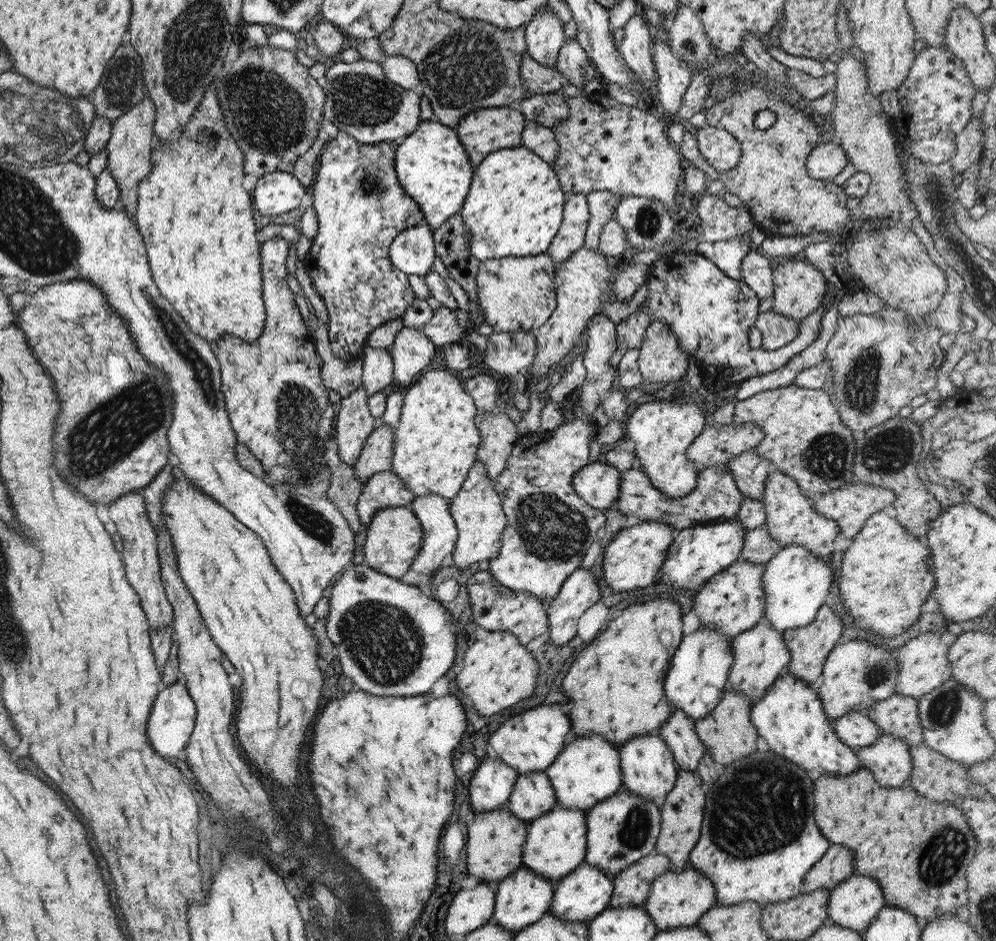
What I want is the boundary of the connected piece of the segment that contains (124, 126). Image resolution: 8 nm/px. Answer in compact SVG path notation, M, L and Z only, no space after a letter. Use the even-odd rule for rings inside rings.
M143 98L127 112L112 121L110 135L104 148L107 151L105 169L111 171L119 187L118 206L132 217L136 211L138 182L152 170L152 149L155 143L153 125L155 120L154 104Z

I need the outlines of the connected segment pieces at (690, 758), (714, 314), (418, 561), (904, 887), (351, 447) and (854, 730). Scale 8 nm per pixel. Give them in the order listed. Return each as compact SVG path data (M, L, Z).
M679 709L669 715L667 721L657 730L661 740L670 748L677 768L695 771L699 759L704 755L704 744L694 731L694 722Z
M680 251L661 255L649 266L645 284L648 285L647 299L639 306L639 311L645 311L650 322L659 319L671 329L682 348L680 351L686 354L687 359L700 364L704 376L701 385L710 391L780 368L816 339L821 315L831 303L839 300L833 285L826 282L822 303L798 321L797 336L783 348L763 350L751 349L747 343L747 330L754 326L759 313L758 296L743 281L725 276L703 255Z
M419 496L408 505L422 528L422 545L409 571L423 576L439 575L441 559L454 549L456 528L447 501L441 496Z
M859 767L857 770L844 775L830 775L827 773L819 774L814 777L813 783L813 800L815 800L815 824L819 826L821 834L825 836L831 844L842 844L851 850L854 858L854 872L855 875L870 876L874 878L881 887L884 904L891 905L893 908L899 908L903 912L907 912L909 916L913 918L919 918L919 920L925 920L926 924L929 924L931 920L937 920L941 916L955 916L957 910L961 905L966 904L968 892L967 883L965 882L965 868L967 864L971 862L973 858L973 852L975 852L975 846L979 844L975 840L975 836L971 834L968 822L965 815L960 811L959 807L955 803L937 803L924 799L919 793L916 793L912 788L907 788L907 784L903 784L903 788L885 788L882 787L875 779L874 774L867 767Z
M363 386L357 387L337 402L334 443L339 459L353 467L368 435L376 428L377 420L369 412L368 394Z
M865 710L851 711L832 722L835 734L847 746L865 747L873 744L881 730L865 714Z

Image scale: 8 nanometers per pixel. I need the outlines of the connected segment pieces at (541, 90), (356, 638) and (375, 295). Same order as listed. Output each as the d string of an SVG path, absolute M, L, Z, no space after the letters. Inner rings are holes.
M527 51L524 52L520 62L520 77L523 88L527 90L527 93L525 93L525 98L533 95L561 92L565 86L565 77L558 71L556 64L544 67L536 60L533 60Z
M350 564L341 574L333 587L331 587L331 594L328 595L329 600L329 613L326 615L326 635L332 644L337 648L337 656L339 657L340 666L342 667L341 672L344 676L348 676L355 690L363 690L367 694L377 694L377 696L417 696L417 694L423 694L431 688L431 684L435 680L439 680L449 668L453 658L455 658L455 635L451 630L451 614L439 604L438 600L435 600L430 595L425 595L419 591L419 588L415 585L403 584L398 579L384 576L382 573L375 572L369 569L369 566L353 565Z
M339 131L335 138L326 142L321 156L319 156L319 168L317 168L317 176L315 176L315 183L312 185L312 209L314 210L317 219L317 235L315 239L311 240L312 244L303 259L304 269L307 271L312 284L321 297L327 309L329 323L327 325L328 339L333 354L344 361L358 360L361 356L364 347L366 346L367 335L387 320L395 320L405 312L405 309L413 302L416 297L409 286L406 274L401 272L398 268L392 265L391 259L388 255L388 248L391 241L395 239L403 230L417 226L423 223L423 216L421 214L418 204L401 188L398 183L396 172L394 169L394 142L381 141L373 144L360 145L352 136L346 132Z

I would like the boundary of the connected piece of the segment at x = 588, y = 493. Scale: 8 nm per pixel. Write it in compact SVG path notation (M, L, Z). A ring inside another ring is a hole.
M595 461L579 468L572 485L577 496L592 509L603 511L615 505L618 498L620 472L613 466Z

